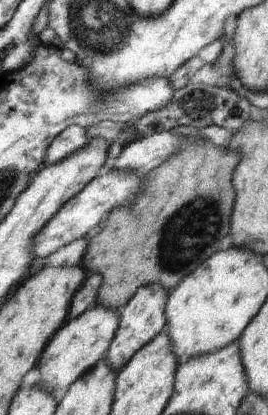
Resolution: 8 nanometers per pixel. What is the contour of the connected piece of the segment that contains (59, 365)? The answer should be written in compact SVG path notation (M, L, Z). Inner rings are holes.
M98 302L83 315L68 319L50 339L46 351L42 353L42 359L38 362L37 369L41 373L39 385L49 390L56 399L60 399L75 381L85 376L86 371L93 369L106 357L120 324L120 311Z

